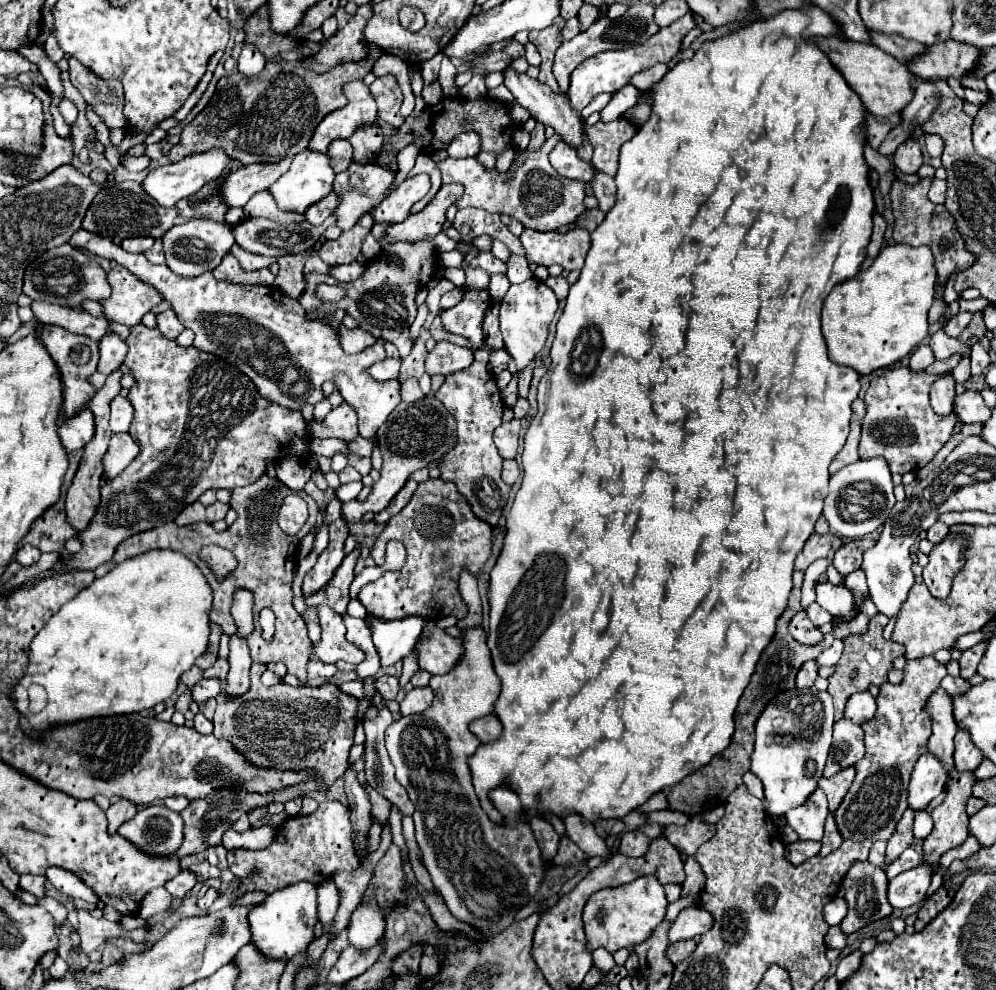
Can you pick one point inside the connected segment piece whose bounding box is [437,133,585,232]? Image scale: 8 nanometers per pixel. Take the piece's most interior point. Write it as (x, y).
(540, 199)

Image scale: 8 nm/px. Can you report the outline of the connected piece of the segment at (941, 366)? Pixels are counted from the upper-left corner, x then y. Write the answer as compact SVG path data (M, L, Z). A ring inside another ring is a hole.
M953 354L949 360L935 360L925 372L927 372L927 374L943 374L943 372L951 372L959 362L961 362L961 354Z

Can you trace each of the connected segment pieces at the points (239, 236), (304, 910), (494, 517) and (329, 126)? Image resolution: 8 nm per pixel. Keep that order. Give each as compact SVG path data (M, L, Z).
M329 216L327 222L323 222L319 226L313 226L307 220L301 222L301 224L281 226L281 224L277 224L277 222L269 220L269 218L247 218L247 220L239 222L239 224L235 224L231 230L233 230L233 236L235 236L237 244L243 250L249 250L253 254L263 254L263 256L285 256L285 254L295 254L295 252L307 250L309 246L313 246L323 236L323 232L329 226L335 226L335 224L337 224L337 216Z
M297 882L285 890L269 894L261 904L249 912L249 924L253 942L271 958L291 960L295 954L303 952L313 940L313 928L317 924L317 884Z
M477 350L473 364L467 370L461 370L459 374L445 376L445 382L435 392L435 398L441 400L447 410L451 410L457 422L457 444L451 452L447 452L441 458L437 468L443 480L455 482L457 490L467 498L473 512L481 520L489 522L491 526L497 526L503 506L507 504L511 486L507 486L501 480L503 458L499 456L499 450L493 444L493 430L501 422L503 400L495 384L495 376L487 370L487 362L489 362L489 352Z
M363 80L347 82L345 98L347 104L339 110L329 112L317 126L309 148L325 152L333 140L345 140L363 126L379 124L375 98Z

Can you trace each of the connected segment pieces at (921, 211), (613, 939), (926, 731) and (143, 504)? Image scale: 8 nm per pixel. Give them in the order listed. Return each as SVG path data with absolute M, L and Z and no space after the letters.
M921 178L919 184L915 186L909 186L901 180L893 182L893 188L891 188L891 208L895 216L893 238L895 242L909 244L909 246L929 246L935 256L939 282L945 284L951 272L965 270L967 266L971 266L971 262L975 262L975 256L965 250L963 238L955 226L955 218L949 214L949 210L943 204L933 204L927 198L929 184L931 184L929 178Z
M639 876L629 884L617 888L603 888L589 896L585 910L583 910L583 924L589 948L595 950L599 946L615 952L623 946L633 948L635 944L649 938L657 924L661 924L667 912L667 898L663 886L657 882L655 876Z
M933 656L927 658L919 658L919 660L907 660L905 668L905 678L901 684L891 684L885 682L879 690L877 696L877 712L875 716L861 724L863 732L865 732L865 756L859 764L855 764L857 776L849 788L849 792L845 794L841 806L835 810L835 820L839 826L839 832L843 834L843 838L871 838L871 840L889 840L899 818L903 816L903 812L907 810L907 786L909 786L909 778L911 778L911 770L917 762L917 758L921 754L927 752L927 740L931 736L931 720L929 714L925 712L925 700L927 696L931 696L937 688L941 678L947 675L945 664L937 662Z
M139 324L139 326L133 326L133 328L131 328L131 336L127 338L127 346L129 346L129 352L127 352L127 356L125 356L125 366L127 366L127 368L131 370L131 374L137 378L137 384L129 390L129 398L131 398L131 404L133 404L133 408L135 408L135 418L133 418L133 424L131 424L129 434L133 436L133 440L139 444L141 450L139 450L139 456L137 456L117 478L113 478L113 480L109 482L109 488L111 488L115 494L103 494L101 506L99 506L95 518L91 520L91 526L87 526L87 530L85 530L83 534L79 534L79 538L81 538L81 542L83 542L83 550L81 550L79 554L67 558L65 562L55 564L53 570L61 570L63 566L67 566L67 568L81 568L81 570L95 570L99 564L103 564L103 562L107 562L107 560L113 558L115 548L117 548L123 540L127 540L127 538L131 538L131 536L135 536L135 534L139 534L139 532L145 532L145 530L163 526L165 522L171 522L185 506L193 504L205 490L209 490L209 488L229 488L229 490L233 490L233 488L237 488L237 486L247 486L247 484L255 482L255 478L259 478L259 474L263 474L263 472L267 470L265 466L267 466L267 460L269 460L269 458L277 460L279 456L295 454L295 456L301 456L303 460L309 460L309 458L313 456L313 454L309 452L309 438L305 438L307 432L305 432L305 420L303 420L301 412L299 412L299 414L291 414L291 410L283 410L283 406L275 406L275 404L271 404L271 402L265 402L265 398L259 398L259 394L257 394L255 386L251 384L251 380L249 380L245 374L241 374L239 370L235 370L235 366L223 362L223 358L215 358L213 354L199 352L199 350L193 348L193 346L183 348L183 346L179 346L175 340L165 338L157 328L147 328L145 324Z

